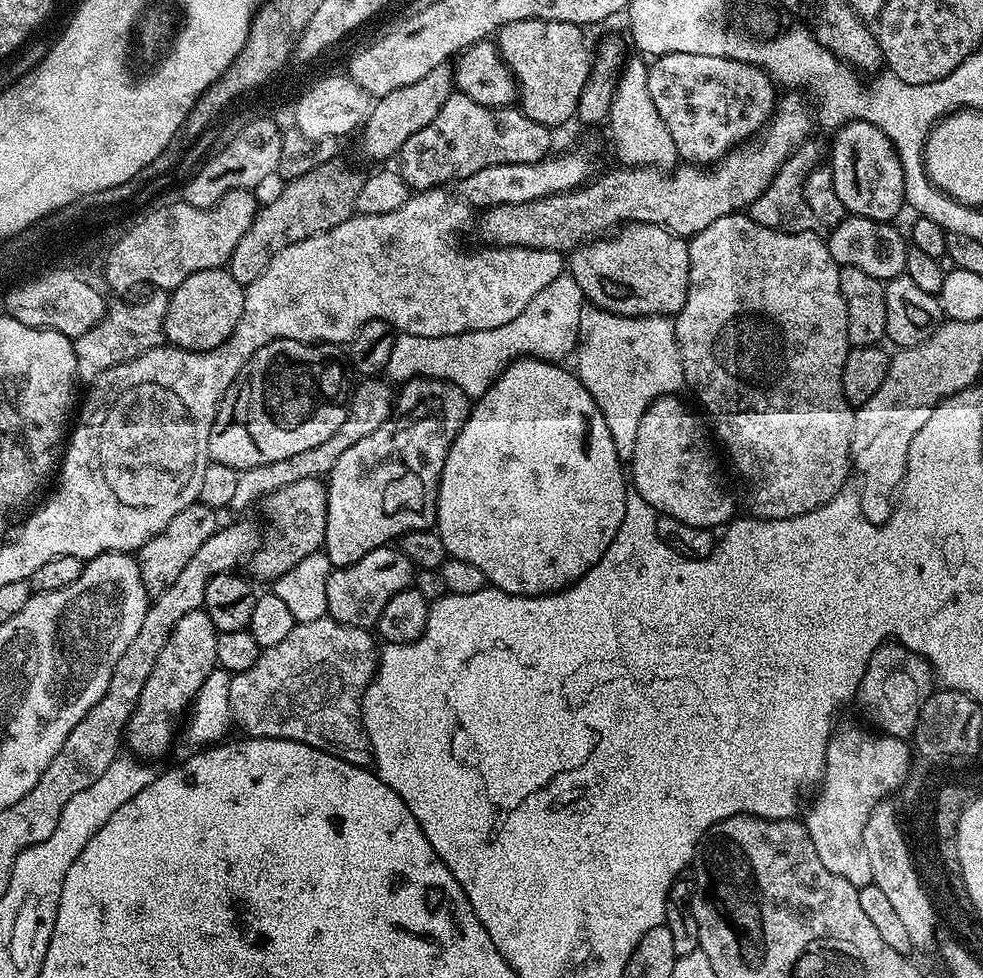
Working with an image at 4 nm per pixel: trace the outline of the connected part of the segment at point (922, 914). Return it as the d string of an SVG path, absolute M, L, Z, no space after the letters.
M885 802L870 810L870 818L866 820L866 830L862 832L862 842L866 846L866 854L870 857L870 874L872 883L886 894L887 900L894 905L898 919L906 925L910 933L913 949L928 948L936 936L938 913L933 907L932 897L924 886L924 881L917 871L916 862L911 860L911 851L904 849L900 833L896 831L892 821L892 809Z

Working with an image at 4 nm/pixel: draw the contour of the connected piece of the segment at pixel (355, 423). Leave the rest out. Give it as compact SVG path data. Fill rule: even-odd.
M364 378L361 384L351 389L346 410L346 422L338 426L335 434L326 438L322 446L313 446L311 450L301 450L293 454L291 458L281 458L278 462L266 462L266 466L250 466L243 469L238 475L238 482L234 489L234 498L230 498L228 508L244 514L252 503L259 501L265 494L278 490L282 486L290 486L290 482L302 482L302 478L314 478L319 480L327 477L334 470L334 462L354 446L354 442L362 442L369 434L374 434L382 422L386 422L392 414L394 407L394 388L391 383L380 378ZM384 383L384 384L383 384ZM392 388L393 392L392 392Z

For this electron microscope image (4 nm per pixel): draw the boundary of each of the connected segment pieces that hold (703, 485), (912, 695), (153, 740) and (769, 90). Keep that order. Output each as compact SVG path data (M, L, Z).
M679 395L660 396L643 409L645 412L636 424L636 441L632 444L630 484L659 515L678 518L678 522L686 522L686 526L716 530L727 525L737 515L736 500L731 490L724 485L723 474L716 472L716 460L712 457L713 441L705 421L700 421L680 399Z
M885 642L870 658L860 683L858 701L886 736L908 738L916 731L918 714L934 691L934 669L928 661L899 642Z
M195 608L190 614L182 614L178 618L178 626L166 638L166 646L162 646L162 654L158 654L158 662L154 662L154 670L150 670L150 678L146 678L146 686L142 686L142 698L134 706L134 714L128 719L128 726L124 729L124 740L133 753L140 752L164 752L172 744L172 735L176 732L176 719L189 711L190 705L199 694L199 688L212 670L217 667L216 663L216 638L217 630L214 622L204 613L203 608Z
M666 54L665 56L657 56L648 64L648 85L650 86L650 98L654 98L654 106L658 106L658 114L662 114L662 122L666 122L666 130L670 130L670 138L674 138L677 157L683 163L697 166L711 166L716 161L721 160L725 154L731 152L733 148L737 148L739 144L744 143L745 140L752 139L772 117L778 99L777 85L763 68L755 64L738 62L730 58L718 58L710 54Z

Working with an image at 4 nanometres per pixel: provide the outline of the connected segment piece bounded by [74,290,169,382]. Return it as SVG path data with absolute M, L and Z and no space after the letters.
M152 290L149 293L145 300L136 300L133 304L109 303L104 319L86 330L86 334L75 337L76 375L81 381L96 380L100 373L130 362L143 352L149 352L150 349L161 347L165 343L164 319L169 293L164 290Z

